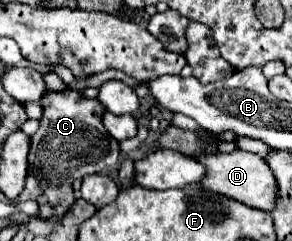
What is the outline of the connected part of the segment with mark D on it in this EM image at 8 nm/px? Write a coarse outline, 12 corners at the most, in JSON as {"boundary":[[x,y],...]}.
{"boundary":[[234,150],[194,158],[202,190],[256,210],[274,208],[276,180],[262,156]]}

